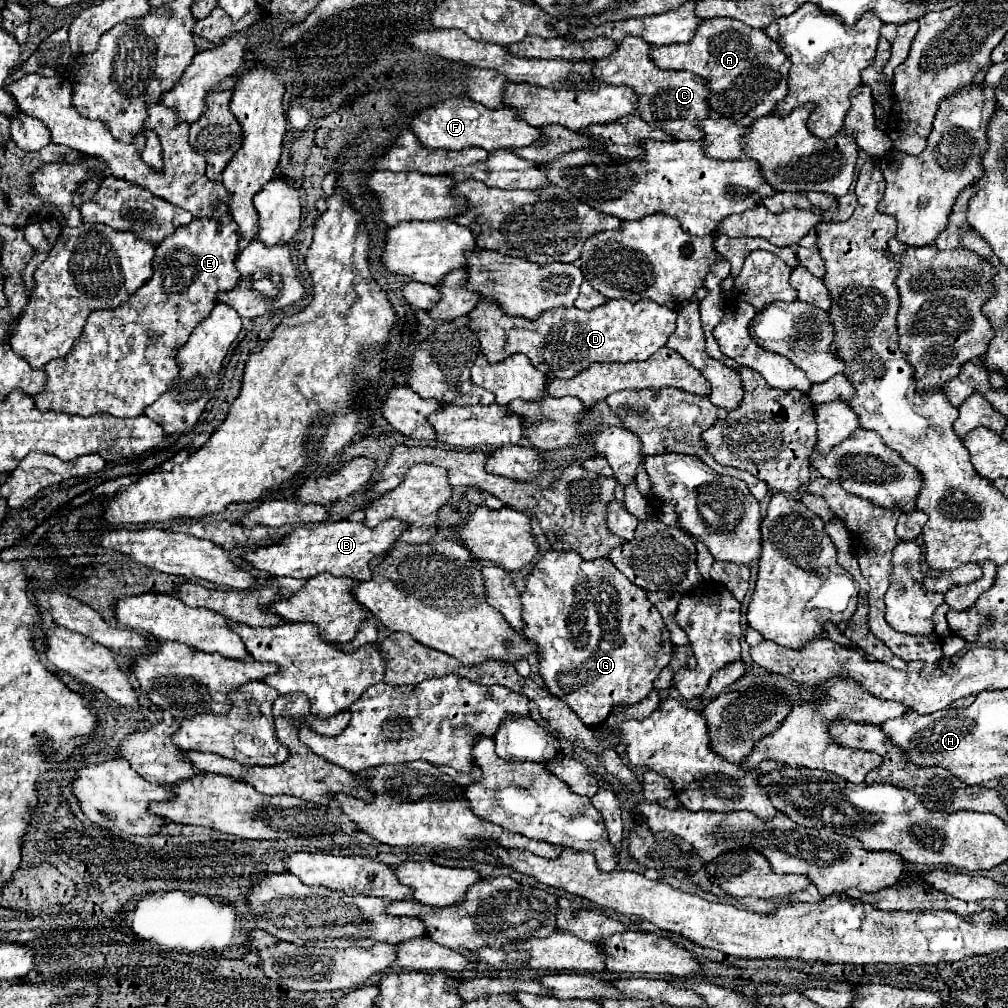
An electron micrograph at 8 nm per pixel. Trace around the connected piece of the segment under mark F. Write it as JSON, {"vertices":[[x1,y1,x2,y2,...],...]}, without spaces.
{"vertices":[[448,98,430,106,414,116,410,122,410,130,416,134,418,142,428,150,464,150,470,146,484,148,488,152,498,148,522,148,530,146,536,138,540,138,540,130,532,128,522,118,516,118,512,108,488,110,486,106,472,102,470,98]]}

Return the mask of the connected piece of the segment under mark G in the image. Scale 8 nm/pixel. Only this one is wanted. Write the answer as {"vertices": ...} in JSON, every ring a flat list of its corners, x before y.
{"vertices":[[548,550,532,568,532,574,526,580,526,590,522,592,522,620,524,620,524,638,536,644,536,654,538,654,538,674,542,676,546,688,560,700,564,700,572,710,582,720,584,725,588,727,597,727,605,719,608,714,616,708,616,706,632,706,636,702,640,702,642,698,646,698,652,692,652,682,654,678,660,674,660,670,664,666,668,666,674,646,670,642,670,634,660,618,660,612,656,610,656,606,652,606,652,602,646,598,646,592,628,582,628,578,624,578,624,574,608,560,608,558,596,558,596,560,582,560,576,552,556,552,556,550]]}

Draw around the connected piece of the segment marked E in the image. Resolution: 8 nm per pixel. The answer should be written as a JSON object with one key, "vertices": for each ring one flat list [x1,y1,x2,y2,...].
{"vertices":[[220,204,214,212,212,218,194,218,190,224,186,226,180,226,174,234,170,234,168,238,164,238,164,242,160,242,156,246,156,256,154,256,154,274,152,278,136,292,132,294,120,308,114,308,114,310,98,310,98,312,92,312,84,324,84,330,80,334,80,338,74,342,72,350,64,356,64,358,56,358,52,362,48,362,44,366,44,372,46,372,46,386,40,394,34,396,34,402,36,408,40,411,53,410,56,412,65,412,66,414,76,414,76,416,92,416,92,414,112,414,116,418,134,418,134,416,140,416,144,412,146,406,150,406,152,402,156,402,164,392,166,388,172,384,172,380,176,378,178,374,178,366,176,366,176,352,180,346,186,344,188,336,192,334,192,330,204,320,208,318,208,314,212,312,212,308,216,306,216,294,218,292,224,292,224,290,232,290,236,286,236,280,240,278,240,274,236,274,236,268,234,268,234,258,238,254,238,224,232,220,230,216,230,210,228,206]]}

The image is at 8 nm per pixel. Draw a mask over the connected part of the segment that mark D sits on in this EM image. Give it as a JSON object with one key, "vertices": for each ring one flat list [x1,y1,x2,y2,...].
{"vertices":[[648,298,640,302,608,300,594,310,554,308,536,320,510,316,490,300,482,300,468,312,470,330,478,336,488,362,496,364,512,354,526,354,536,370,550,378,572,378,594,362,648,360,662,348,676,328,676,312]]}

